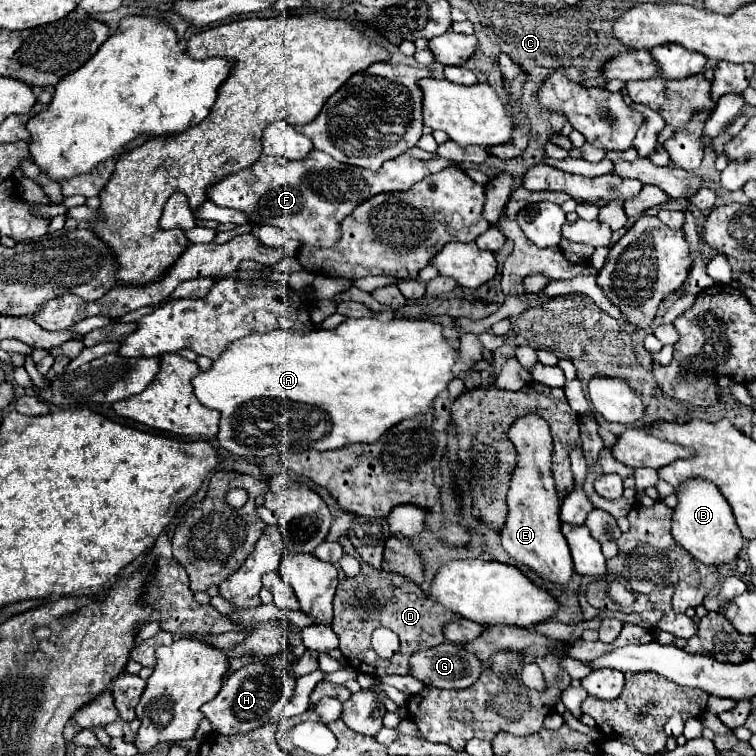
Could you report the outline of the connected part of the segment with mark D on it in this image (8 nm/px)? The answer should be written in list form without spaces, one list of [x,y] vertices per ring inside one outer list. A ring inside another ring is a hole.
[[[365,562],[361,564],[361,572],[357,576],[345,578],[337,586],[333,608],[335,608],[333,632],[339,638],[339,650],[345,654],[347,662],[357,672],[371,674],[371,676],[407,674],[409,672],[409,654],[419,648],[431,648],[431,646],[441,644],[445,640],[441,634],[443,624],[457,618],[451,610],[443,608],[435,600],[429,600],[429,596],[425,596],[421,592],[421,588],[415,586],[411,580],[407,580],[399,574],[375,570],[375,568],[367,566]],[[367,602],[385,602],[385,604],[369,606]],[[377,626],[391,628],[401,640],[401,648],[391,660],[379,660],[371,648],[371,632]]]

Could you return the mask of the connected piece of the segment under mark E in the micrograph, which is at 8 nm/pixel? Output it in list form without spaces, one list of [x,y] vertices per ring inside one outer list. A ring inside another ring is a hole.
[[[539,414],[519,416],[507,430],[509,440],[517,450],[517,466],[511,474],[511,484],[507,492],[507,520],[501,530],[503,548],[515,560],[529,566],[541,578],[555,584],[567,584],[573,576],[571,556],[567,550],[567,540],[561,534],[559,522],[559,496],[555,490],[555,480],[551,472],[553,440],[547,422]]]

